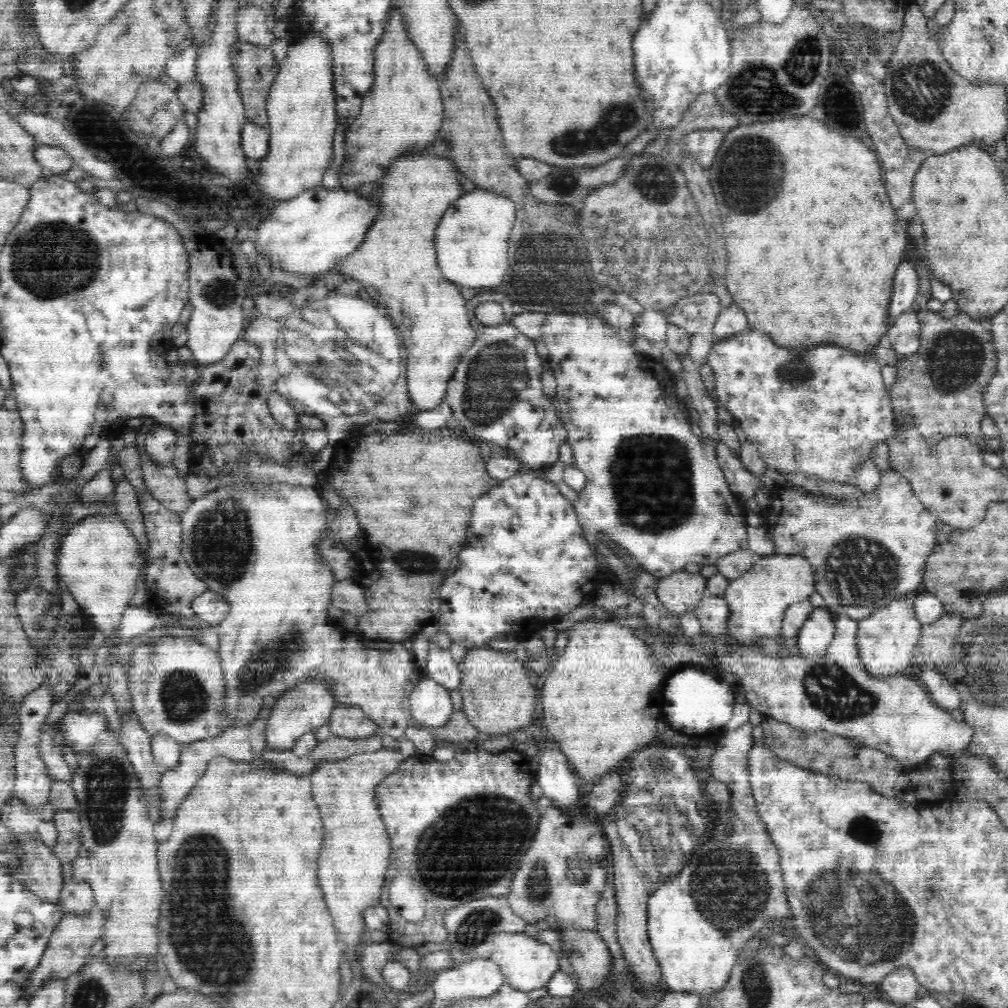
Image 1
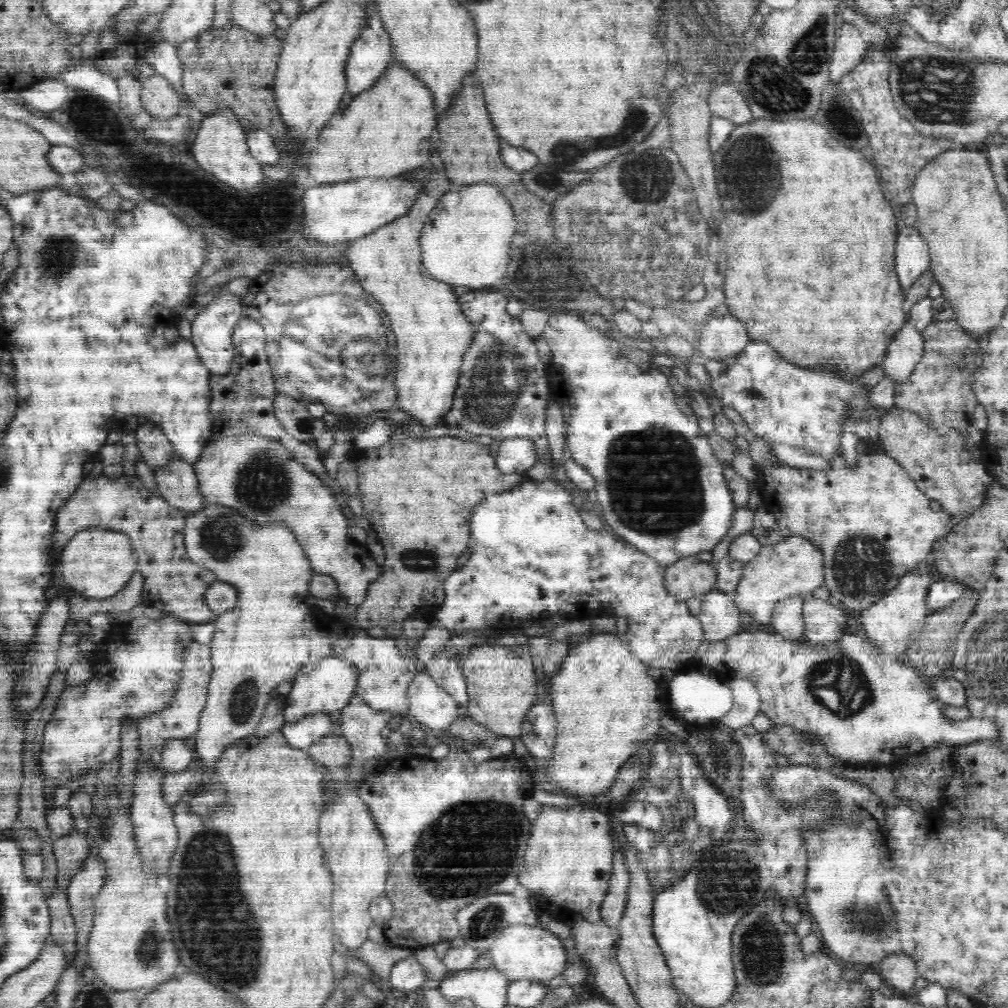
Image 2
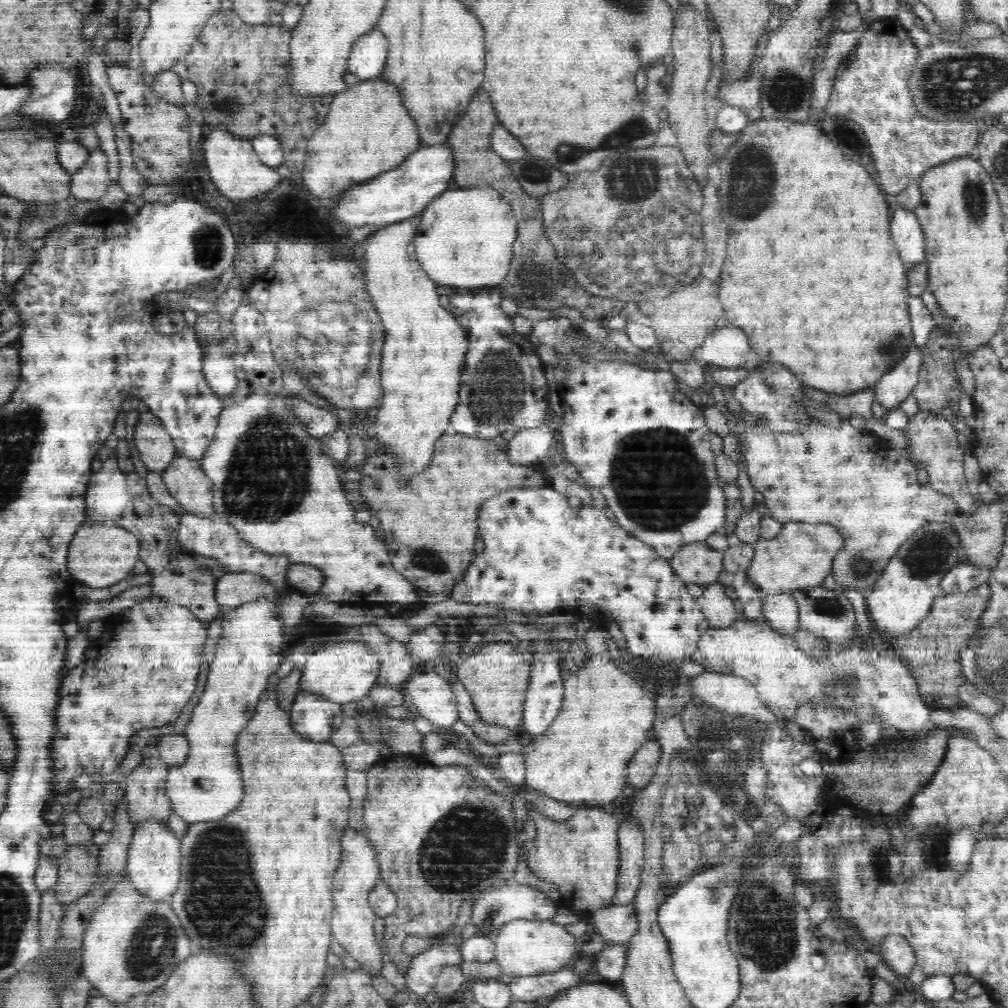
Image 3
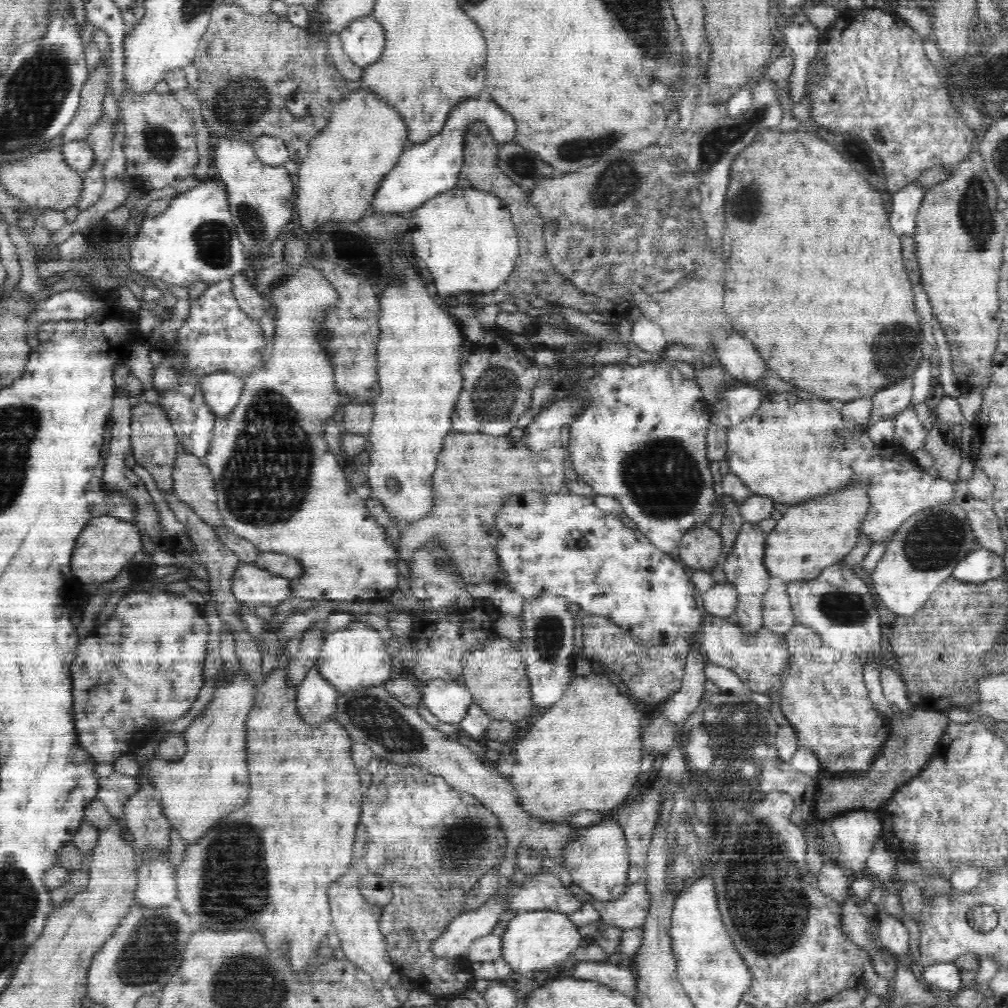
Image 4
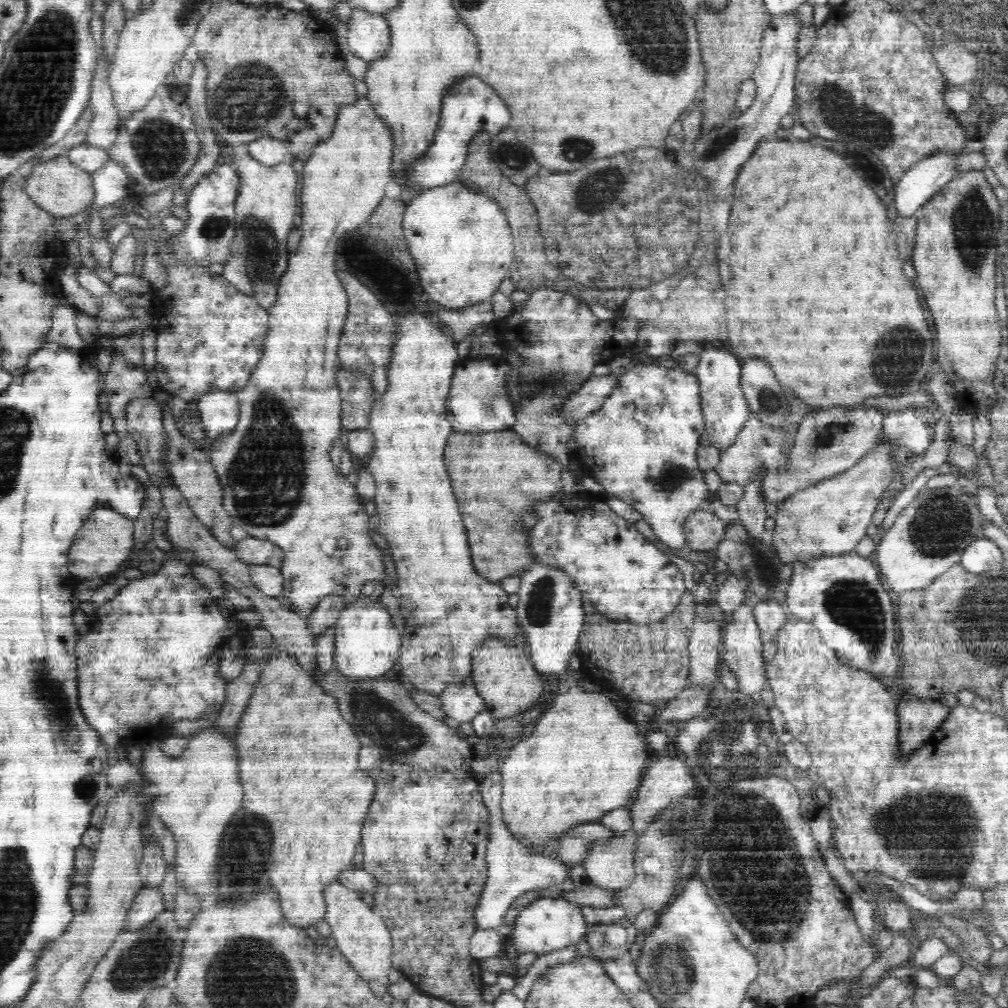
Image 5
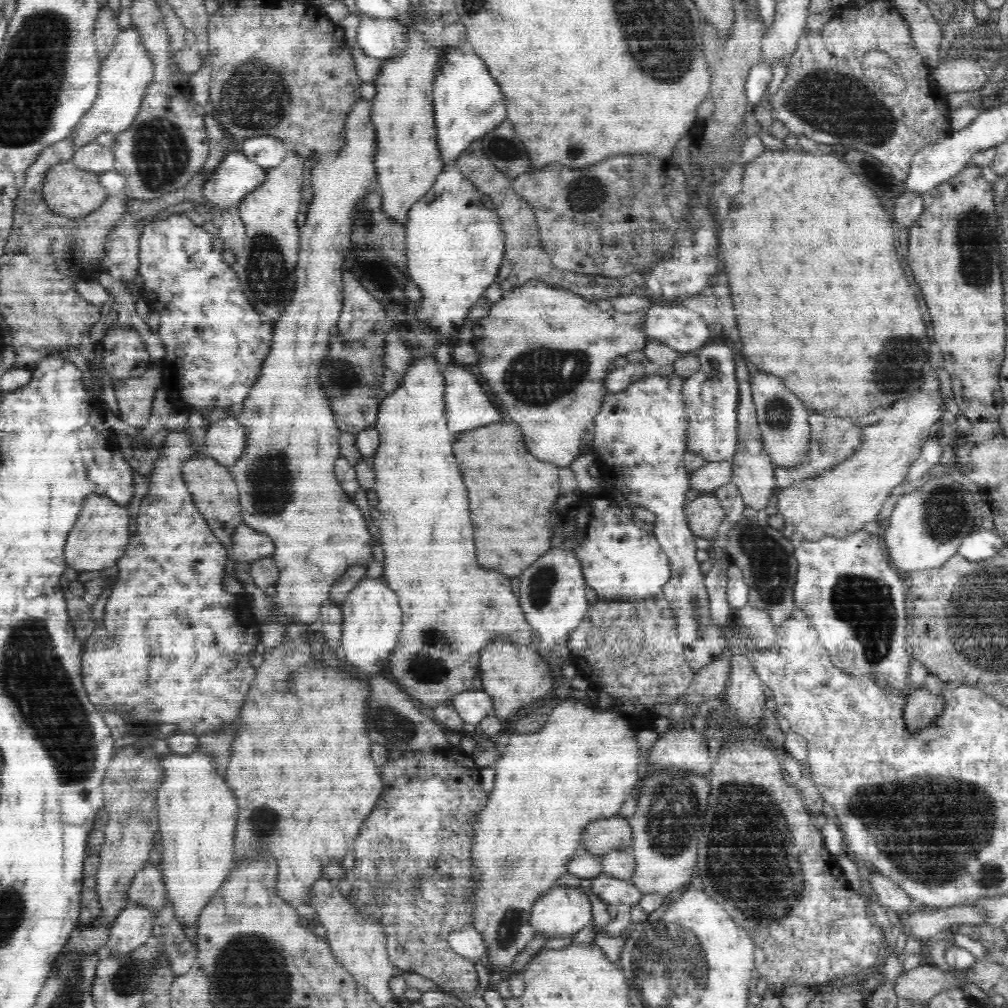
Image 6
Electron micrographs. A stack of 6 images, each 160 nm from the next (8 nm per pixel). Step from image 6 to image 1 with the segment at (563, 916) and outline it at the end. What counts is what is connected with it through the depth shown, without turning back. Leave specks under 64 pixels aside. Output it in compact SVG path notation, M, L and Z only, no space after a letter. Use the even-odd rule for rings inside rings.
M500 932L494 938L494 944L496 944L494 962L501 969L505 984L510 984L514 989L529 993L546 987L552 976L559 971L559 955L554 951L554 947L524 932Z

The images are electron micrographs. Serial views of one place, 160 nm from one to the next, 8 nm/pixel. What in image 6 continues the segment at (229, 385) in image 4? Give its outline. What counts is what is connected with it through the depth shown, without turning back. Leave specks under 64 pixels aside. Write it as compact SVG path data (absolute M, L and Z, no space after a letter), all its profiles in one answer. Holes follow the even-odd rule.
M236 417L213 419L202 442L204 454L225 467L233 465L241 458L246 439L246 429Z

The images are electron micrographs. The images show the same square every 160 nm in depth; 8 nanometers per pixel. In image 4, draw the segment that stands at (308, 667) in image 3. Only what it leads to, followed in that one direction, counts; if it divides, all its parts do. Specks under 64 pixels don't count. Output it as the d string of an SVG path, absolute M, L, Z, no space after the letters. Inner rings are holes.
M352 624L346 630L338 630L328 635L320 649L316 662L317 672L339 693L356 690L360 687L382 685L392 676L392 655L388 646L382 642L380 634L374 628Z

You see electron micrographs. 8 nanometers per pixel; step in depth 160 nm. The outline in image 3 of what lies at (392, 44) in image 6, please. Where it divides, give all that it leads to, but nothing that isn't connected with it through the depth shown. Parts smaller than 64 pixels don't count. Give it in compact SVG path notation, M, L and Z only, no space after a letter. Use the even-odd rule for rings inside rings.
M374 28L351 46L347 70L360 81L378 80L386 64L388 50L386 36L378 28Z

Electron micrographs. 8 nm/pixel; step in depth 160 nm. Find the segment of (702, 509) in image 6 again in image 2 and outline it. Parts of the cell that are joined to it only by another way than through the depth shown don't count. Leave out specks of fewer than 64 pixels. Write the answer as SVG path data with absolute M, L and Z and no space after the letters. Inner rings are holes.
M694 555L680 558L665 570L665 588L670 593L674 593L678 597L684 597L686 600L695 597L702 598L703 595L714 590L716 579L716 565L712 562L701 562Z

